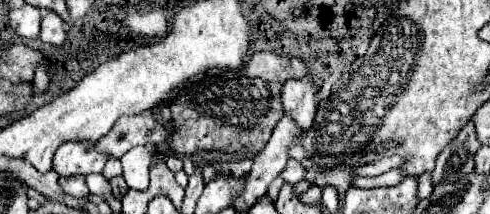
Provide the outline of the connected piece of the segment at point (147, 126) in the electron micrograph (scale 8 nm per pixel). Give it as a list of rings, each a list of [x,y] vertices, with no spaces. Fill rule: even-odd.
[[[153,113],[121,117],[113,129],[97,141],[97,149],[109,159],[121,159],[137,145],[161,145],[171,133],[169,123],[155,121]]]

